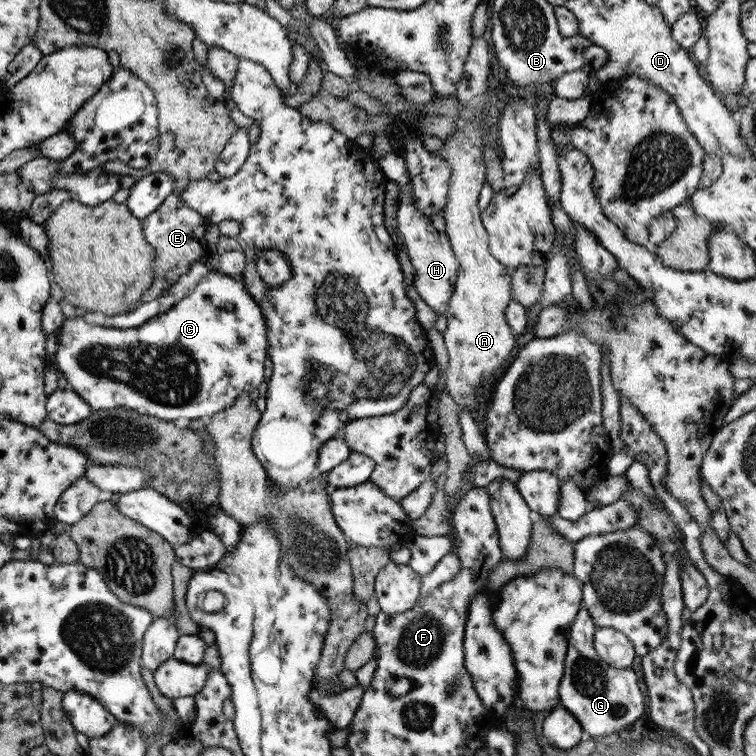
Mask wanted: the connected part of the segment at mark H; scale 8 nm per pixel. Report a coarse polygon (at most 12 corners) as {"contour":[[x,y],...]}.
{"contour":[[399,154],[378,161],[401,188],[397,218],[418,296],[440,316],[460,269],[449,236],[416,210]]}

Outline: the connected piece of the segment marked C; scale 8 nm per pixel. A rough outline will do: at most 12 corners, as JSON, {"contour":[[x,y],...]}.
{"contour":[[214,270],[135,328],[67,315],[93,411],[207,420],[264,381],[264,314]]}

